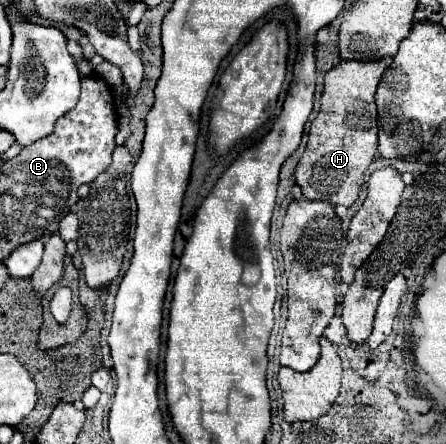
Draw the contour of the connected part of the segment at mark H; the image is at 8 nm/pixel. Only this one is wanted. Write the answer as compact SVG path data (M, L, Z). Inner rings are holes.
M392 58L358 62L346 60L324 76L320 112L310 126L308 144L296 168L296 182L304 198L322 200L332 206L352 206L364 184L366 168L378 154L378 122L374 94L382 72Z

